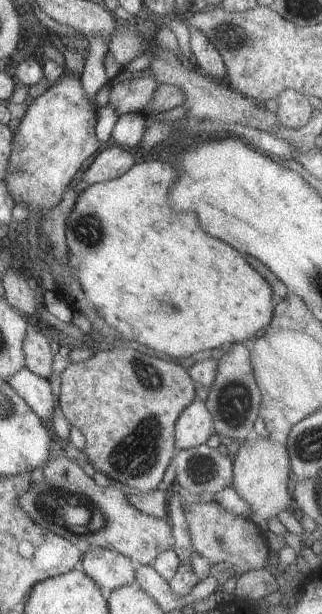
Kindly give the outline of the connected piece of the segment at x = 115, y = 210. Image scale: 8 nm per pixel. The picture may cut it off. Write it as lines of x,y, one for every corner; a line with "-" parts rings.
160,160
144,161
142,163
135,163
128,171
124,172
124,175
116,179
89,186
82,195
77,197
76,203
72,208
72,213
67,215
65,238
69,258
74,261
72,263
72,270
75,273
75,279
105,323
113,330
125,336
126,340
132,339
132,341
138,341
138,343
146,345
146,347
150,347
150,349
154,349
158,353
174,357
174,359
184,359
184,357
190,357
194,353
198,353
198,351
214,350
218,353
227,345
231,346
247,339
252,341
270,323
274,313
275,298
270,284
244,261
244,257
236,249
232,249
230,245
226,245
226,243
222,243
218,239
212,239
210,235
206,235
200,229
198,219
196,219
194,213
184,213
184,211
178,213
178,211
168,207
166,193
168,193
168,187
176,181
178,171
179,169
177,170
170,162

